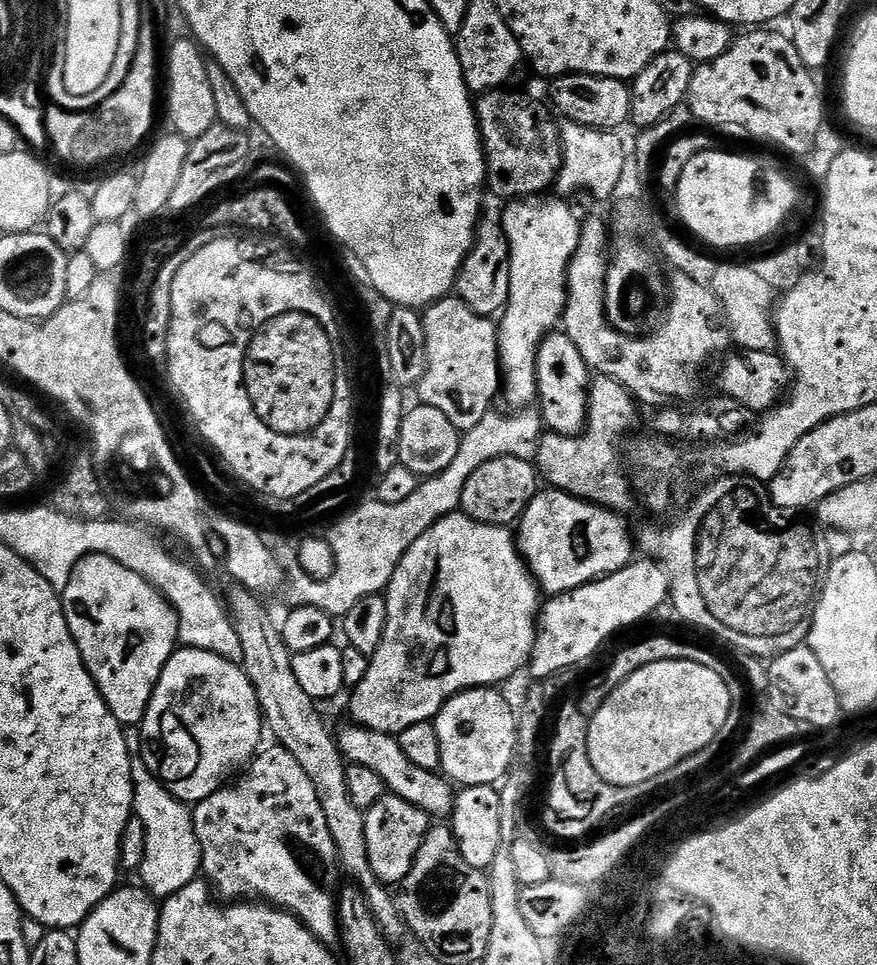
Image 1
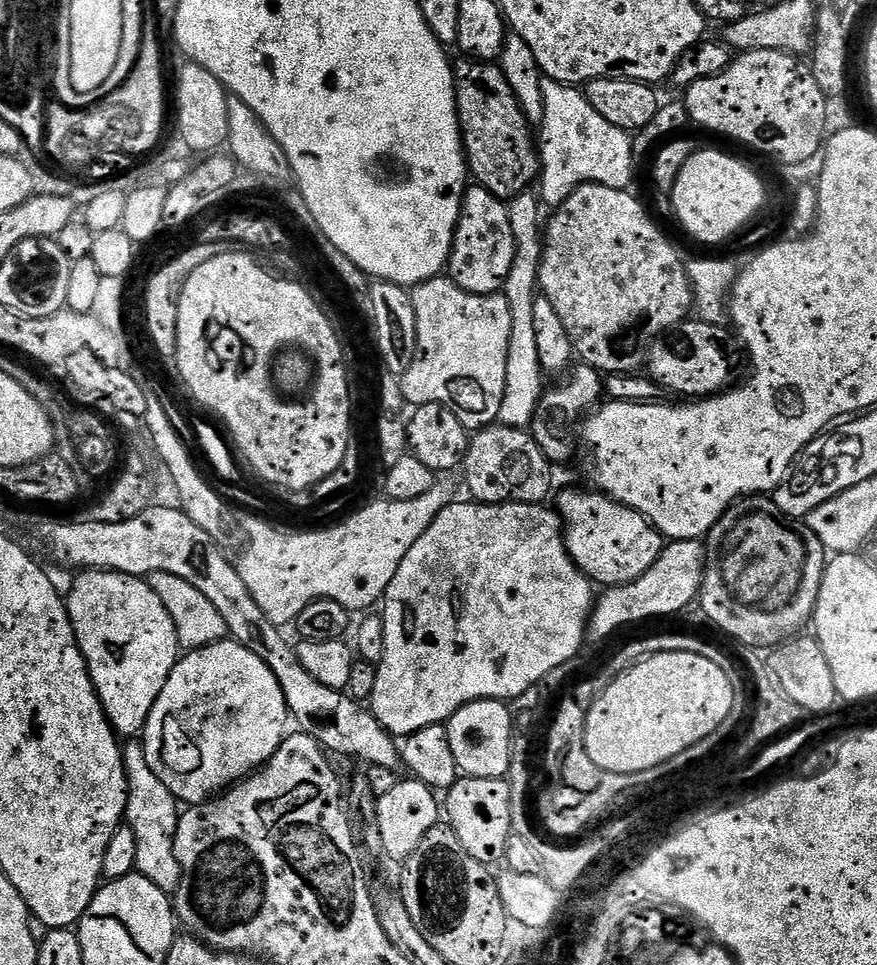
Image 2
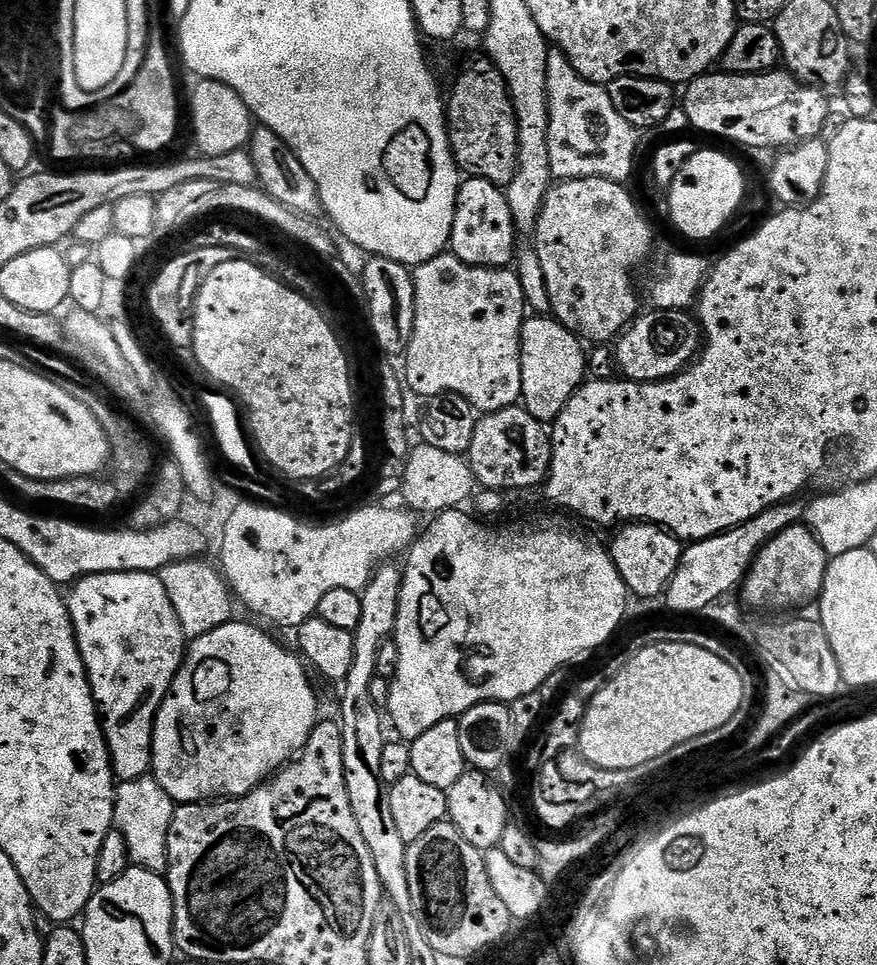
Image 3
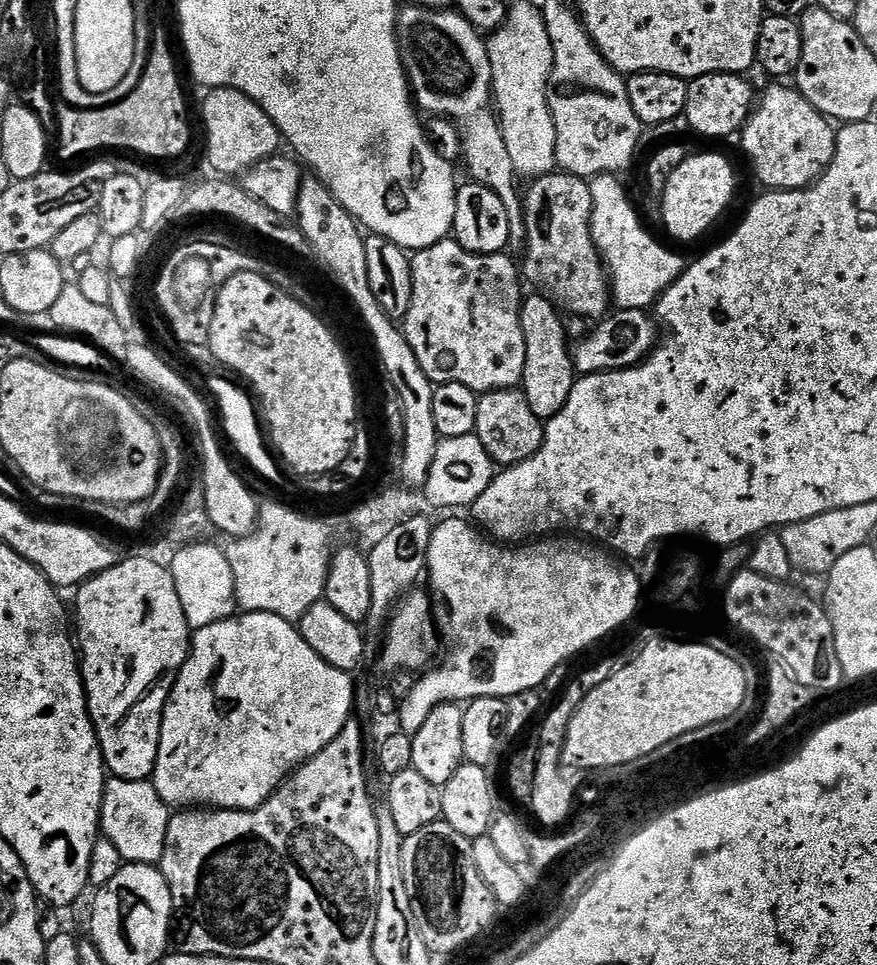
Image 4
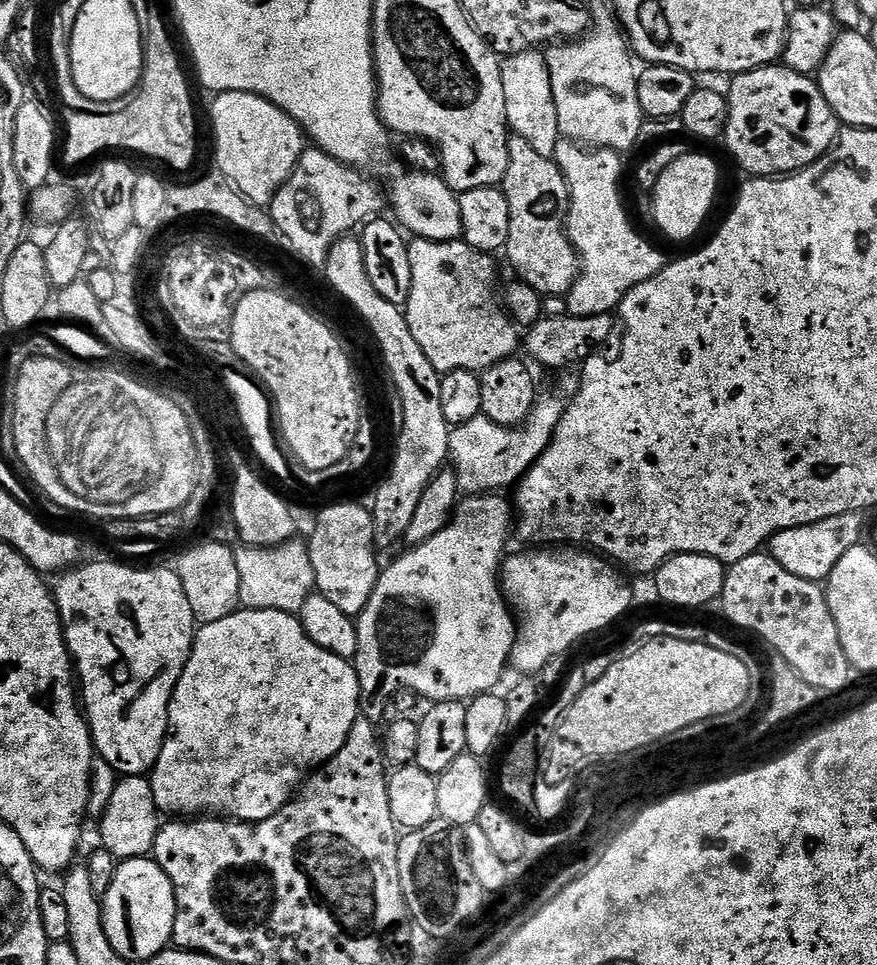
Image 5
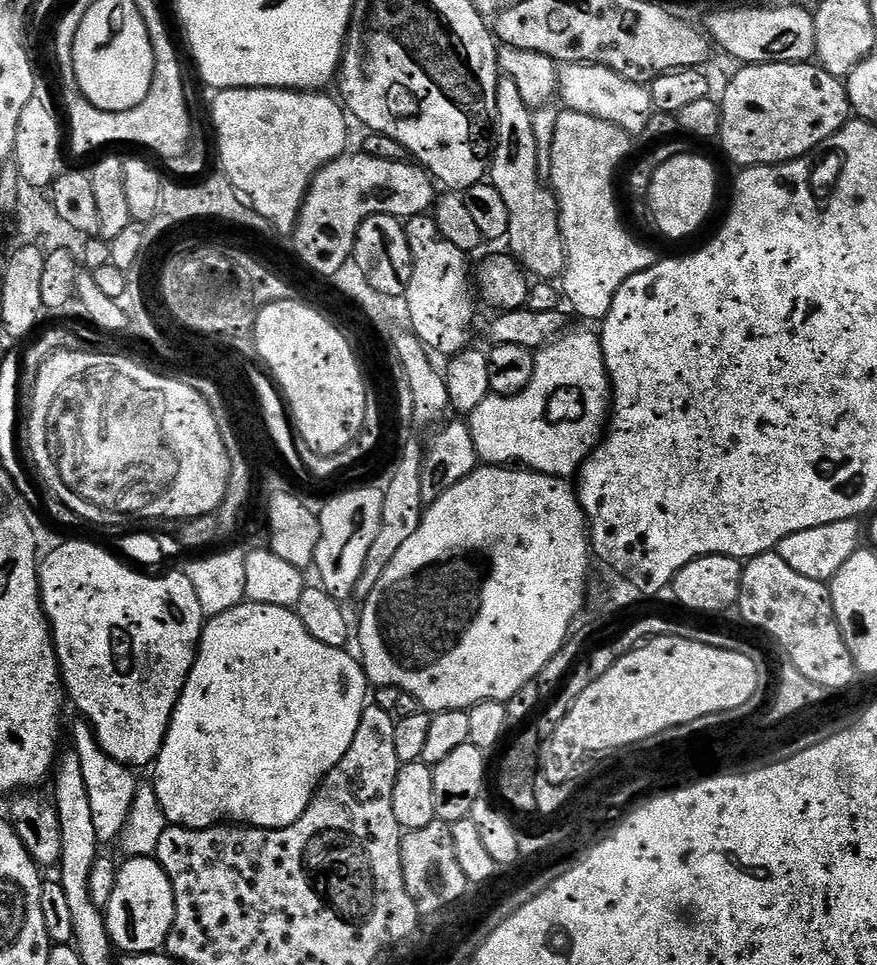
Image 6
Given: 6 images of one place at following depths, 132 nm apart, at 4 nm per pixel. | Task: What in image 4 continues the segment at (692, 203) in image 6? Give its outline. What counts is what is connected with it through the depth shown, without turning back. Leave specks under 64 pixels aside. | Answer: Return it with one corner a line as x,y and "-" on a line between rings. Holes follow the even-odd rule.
704,152
701,156
690,154
666,182
664,199
664,224
676,240
696,240
716,224
716,219
728,208
736,192
736,172
724,156

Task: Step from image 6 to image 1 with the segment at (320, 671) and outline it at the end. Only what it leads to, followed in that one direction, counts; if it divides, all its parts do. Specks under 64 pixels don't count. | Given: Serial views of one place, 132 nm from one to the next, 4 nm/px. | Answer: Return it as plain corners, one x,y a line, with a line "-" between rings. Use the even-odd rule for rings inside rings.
180,646
166,662
150,698
142,725
139,756
166,786
169,794
195,806
229,783
233,779
232,772
247,769
261,751
263,736
266,736
264,713
260,711
258,694
243,667
218,654

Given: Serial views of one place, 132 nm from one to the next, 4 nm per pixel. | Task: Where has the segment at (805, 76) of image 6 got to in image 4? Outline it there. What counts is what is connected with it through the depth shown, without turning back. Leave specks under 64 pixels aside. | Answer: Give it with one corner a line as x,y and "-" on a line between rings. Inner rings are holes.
776,82
773,88
759,93
754,107
748,113
748,121
744,123
744,152
756,171
756,176
768,190
782,192
799,192
819,180
834,158
837,129
829,120
795,87
784,82

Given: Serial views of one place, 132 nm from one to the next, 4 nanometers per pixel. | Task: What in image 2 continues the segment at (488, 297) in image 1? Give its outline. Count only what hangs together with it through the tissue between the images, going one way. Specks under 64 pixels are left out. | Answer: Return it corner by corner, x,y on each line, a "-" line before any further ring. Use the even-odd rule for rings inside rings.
472,186
464,193
464,201
460,207
460,217
456,223
456,233
452,249
448,255
446,265
447,275
462,290
470,294
482,294
483,296
497,295
503,289
506,278
510,278
510,266
514,262
514,229
510,227
510,214
508,204
498,199
490,190
479,186

